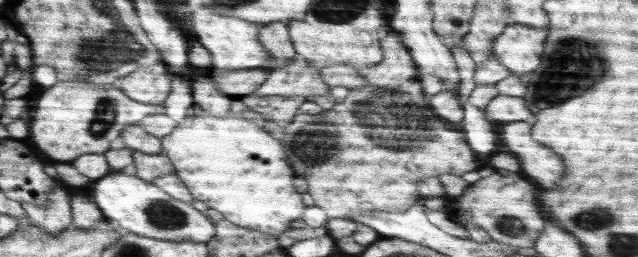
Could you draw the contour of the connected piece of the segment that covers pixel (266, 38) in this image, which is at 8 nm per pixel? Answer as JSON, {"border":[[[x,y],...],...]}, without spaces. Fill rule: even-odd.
{"border":[[[276,21],[263,24],[260,28],[258,38],[263,47],[267,47],[275,55],[269,69],[281,67],[295,57],[295,49],[293,49],[293,43],[289,39],[287,25],[287,21]]]}

